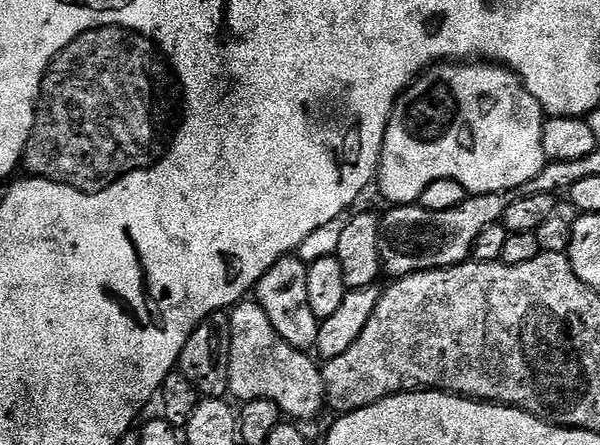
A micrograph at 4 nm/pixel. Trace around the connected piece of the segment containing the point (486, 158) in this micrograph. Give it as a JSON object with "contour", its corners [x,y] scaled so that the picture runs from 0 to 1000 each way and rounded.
{"contour":[[[745,135],[735,144],[725,144],[703,160],[690,178],[685,193],[663,220],[663,231],[657,238],[657,249],[648,270],[643,272],[643,303],[637,326],[637,355],[630,364],[630,387],[627,393],[627,418],[637,425],[640,443],[657,463],[682,463],[695,456],[697,445],[727,404],[760,404],[777,425],[778,438],[792,436],[835,436],[848,438],[848,427],[868,429],[880,416],[893,393],[910,373],[913,357],[907,351],[903,330],[903,276],[907,272],[907,249],[900,231],[878,207],[870,191],[863,169],[845,157],[835,144],[812,144],[802,135],[783,135],[772,144],[768,137]]]}

